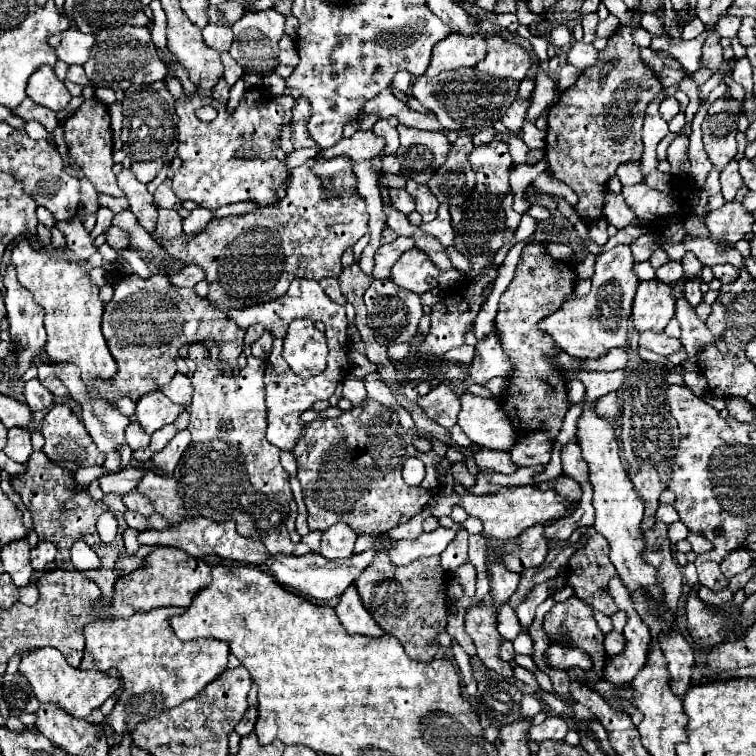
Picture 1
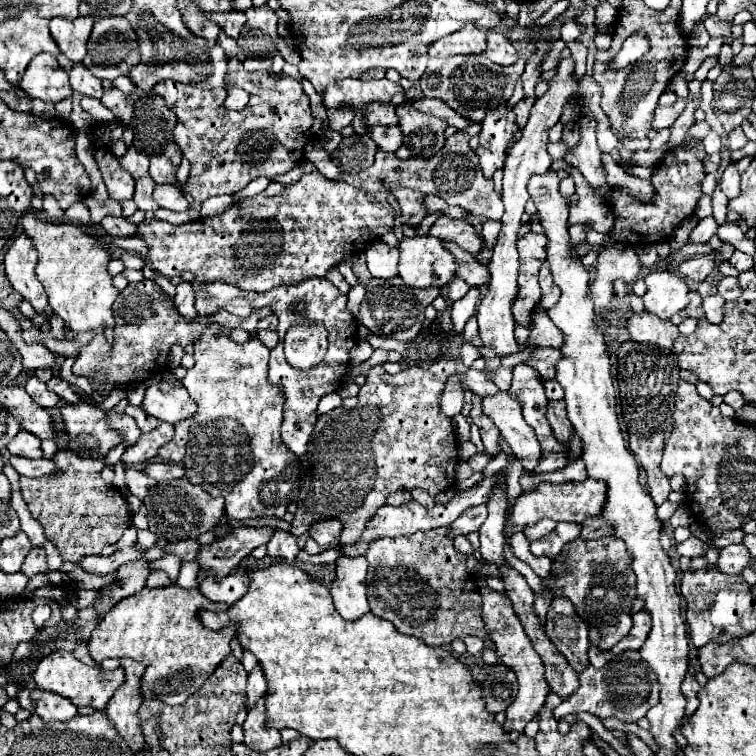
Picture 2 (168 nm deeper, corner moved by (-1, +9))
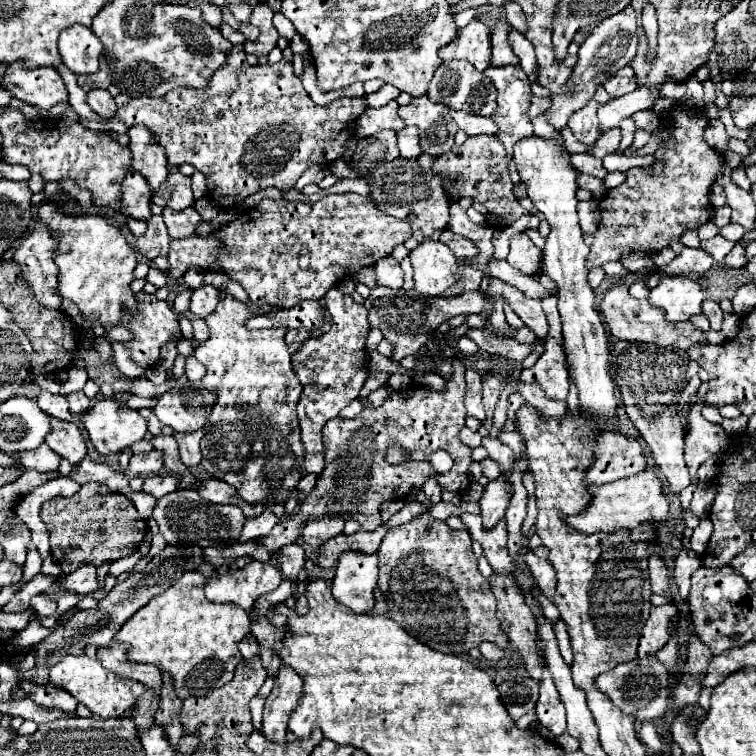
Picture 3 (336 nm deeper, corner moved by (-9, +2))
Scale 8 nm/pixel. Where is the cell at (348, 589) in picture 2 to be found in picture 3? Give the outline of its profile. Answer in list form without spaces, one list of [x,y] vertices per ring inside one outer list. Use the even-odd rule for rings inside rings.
[[[342,552],[332,580],[332,596],[358,614],[366,614],[374,606],[374,588],[378,582],[378,556],[364,552]]]

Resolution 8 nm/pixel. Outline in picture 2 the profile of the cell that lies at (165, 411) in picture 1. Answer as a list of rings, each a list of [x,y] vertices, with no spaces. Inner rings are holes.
[[[154,383],[146,389],[142,409],[168,423],[178,423],[196,413],[196,403],[182,383]]]

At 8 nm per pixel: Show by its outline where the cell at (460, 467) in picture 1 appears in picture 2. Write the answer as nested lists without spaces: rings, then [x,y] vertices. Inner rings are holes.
[[[476,453],[476,455],[472,455],[466,463],[470,465],[472,471],[484,471],[484,467],[490,463],[490,459],[492,459],[492,457],[488,457],[486,453]]]

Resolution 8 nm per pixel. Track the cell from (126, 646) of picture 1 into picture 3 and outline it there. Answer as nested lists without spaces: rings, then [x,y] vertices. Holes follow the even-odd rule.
[[[186,572],[178,584],[140,608],[114,636],[114,640],[130,644],[130,660],[150,662],[168,670],[182,700],[206,696],[210,690],[230,682],[234,668],[242,660],[238,642],[250,634],[248,612],[236,604],[210,602],[204,596],[204,580],[206,576],[200,572]]]

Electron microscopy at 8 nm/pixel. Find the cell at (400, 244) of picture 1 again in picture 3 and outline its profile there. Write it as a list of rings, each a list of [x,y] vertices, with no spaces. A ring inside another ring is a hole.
[[[384,256],[382,260],[378,260],[374,264],[374,268],[376,268],[376,276],[378,276],[378,286],[386,286],[386,288],[394,288],[394,290],[402,288],[404,272],[392,256]]]

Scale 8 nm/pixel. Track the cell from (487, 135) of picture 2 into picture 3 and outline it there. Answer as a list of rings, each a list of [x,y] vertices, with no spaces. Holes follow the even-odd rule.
[[[516,64],[516,66],[490,66],[486,70],[486,78],[490,78],[490,82],[494,84],[494,88],[498,90],[498,108],[494,110],[492,114],[492,120],[498,124],[500,128],[500,142],[506,146],[508,150],[508,158],[512,158],[512,146],[524,138],[524,136],[532,136],[532,123],[528,118],[528,108],[530,108],[530,100],[532,100],[532,92],[530,92],[530,82],[528,82],[528,76],[524,74],[524,70]]]

